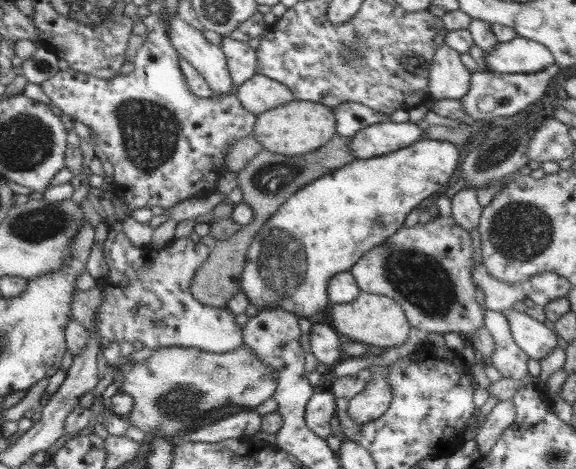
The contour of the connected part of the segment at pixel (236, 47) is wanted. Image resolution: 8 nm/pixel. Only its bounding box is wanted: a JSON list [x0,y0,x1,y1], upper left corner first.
[220,36,256,86]

